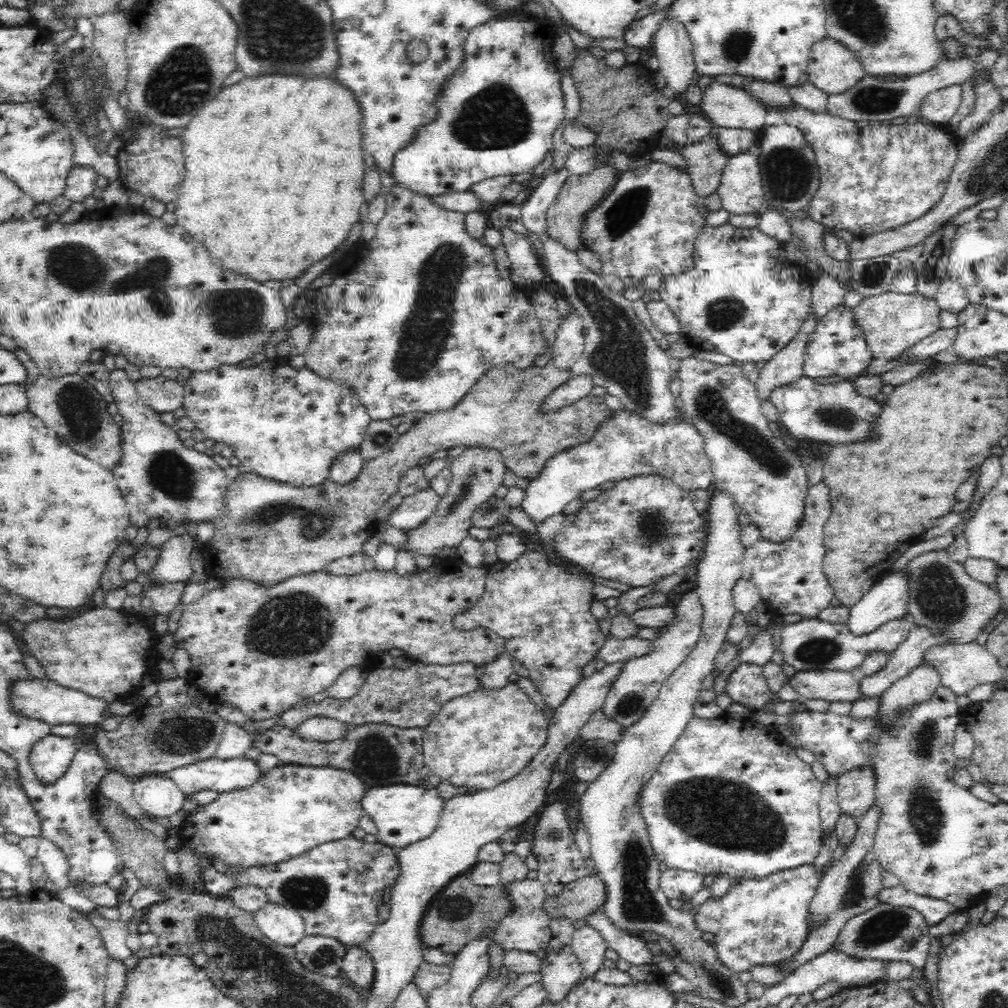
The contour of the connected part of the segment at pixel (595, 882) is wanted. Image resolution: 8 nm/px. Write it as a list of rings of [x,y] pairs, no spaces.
[[[598,873],[569,882],[557,897],[545,898],[545,911],[551,918],[580,920],[602,909],[607,899],[607,886]]]

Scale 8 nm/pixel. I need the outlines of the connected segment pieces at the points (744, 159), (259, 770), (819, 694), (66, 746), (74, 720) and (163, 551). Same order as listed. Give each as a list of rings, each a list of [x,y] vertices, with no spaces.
[[[756,151],[729,157],[717,193],[721,209],[728,214],[760,217],[771,208],[762,189]]]
[[[212,757],[180,768],[173,768],[166,775],[170,777],[184,794],[196,790],[230,792],[252,786],[267,775],[258,760],[246,757],[228,760]]]
[[[842,670],[797,671],[788,684],[802,700],[850,702],[859,700],[859,675]]]
[[[50,734],[34,744],[29,761],[39,781],[52,784],[69,770],[73,762],[74,752],[82,748],[82,740],[78,736],[62,738]]]
[[[33,678],[28,682],[18,682],[12,688],[12,709],[22,715],[34,719],[42,720],[42,723],[56,726],[60,724],[77,724],[92,726],[100,724],[113,716],[109,716],[109,707],[106,700],[87,696],[84,692],[70,688],[63,688],[55,684],[52,680],[37,680]]]
[[[172,534],[164,544],[159,546],[156,564],[146,575],[146,584],[142,586],[142,594],[146,589],[161,584],[190,581],[195,572],[190,563],[190,550],[193,544],[192,536],[180,537]]]

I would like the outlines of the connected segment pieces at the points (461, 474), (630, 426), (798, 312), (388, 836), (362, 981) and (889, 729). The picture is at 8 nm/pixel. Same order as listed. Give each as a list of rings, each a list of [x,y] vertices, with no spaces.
[[[467,447],[462,454],[454,458],[451,464],[452,482],[448,492],[441,497],[436,512],[424,521],[418,528],[407,532],[408,543],[405,545],[408,554],[424,554],[424,556],[438,557],[442,548],[458,546],[460,540],[468,535],[470,528],[470,514],[486,502],[490,496],[494,496],[495,490],[503,484],[506,463],[502,461],[502,453],[494,448]]]
[[[680,396],[674,398],[674,411],[676,416],[664,424],[650,422],[625,408],[610,411],[588,440],[556,452],[546,460],[539,476],[532,479],[525,490],[522,510],[540,523],[553,514],[562,513],[568,502],[579,498],[586,490],[634,476],[665,477],[687,492],[712,486],[713,475],[701,432],[685,416]]]
[[[730,224],[718,227],[704,226],[698,232],[697,240],[694,243],[694,267],[689,272],[664,277],[659,288],[660,298],[668,305],[670,311],[674,313],[674,317],[678,319],[681,334],[692,340],[693,345],[697,349],[721,352],[726,354],[726,356],[730,356],[736,364],[745,362],[756,363],[760,362],[760,360],[769,361],[777,352],[788,346],[798,336],[798,332],[802,330],[805,320],[811,312],[810,282],[804,282],[804,284],[800,284],[800,282],[798,284],[796,282],[784,282],[784,280],[788,280],[788,270],[786,268],[791,263],[786,258],[784,243],[763,234],[756,227],[751,230],[742,230],[742,228],[734,228]]]
[[[390,784],[366,788],[360,804],[377,828],[378,842],[399,850],[422,840],[434,832],[438,825],[445,801],[435,787],[424,788],[414,784]]]
[[[346,946],[346,952],[341,965],[342,974],[346,974],[360,988],[370,988],[374,976],[373,959],[361,946]]]
[[[921,663],[879,696],[880,704],[875,722],[889,736],[896,738],[895,722],[898,722],[898,716],[910,712],[922,702],[928,702],[940,686],[938,672],[930,665]]]

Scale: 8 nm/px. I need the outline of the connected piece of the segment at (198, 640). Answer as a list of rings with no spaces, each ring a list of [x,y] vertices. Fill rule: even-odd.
[[[443,558],[428,568],[416,567],[414,571],[406,574],[399,574],[395,568],[382,570],[374,568],[370,571],[362,570],[358,574],[336,576],[327,569],[290,576],[278,584],[258,584],[256,580],[247,578],[234,578],[223,582],[222,586],[208,591],[198,600],[191,601],[183,608],[182,616],[175,635],[176,648],[184,648],[191,658],[192,670],[188,676],[190,688],[194,688],[200,696],[206,696],[217,706],[230,704],[238,708],[248,719],[260,721],[271,717],[279,716],[282,712],[296,707],[303,699],[311,699],[318,692],[326,691],[348,668],[366,668],[366,661],[378,660],[378,658],[389,652],[391,648],[400,648],[405,654],[412,656],[414,662],[425,665],[455,665],[460,663],[472,663],[475,668],[484,667],[492,662],[500,652],[506,651],[504,639],[488,629],[474,629],[461,631],[454,628],[453,618],[460,612],[468,610],[478,596],[482,594],[485,586],[487,566],[476,566],[472,568],[469,564],[458,558]]]

